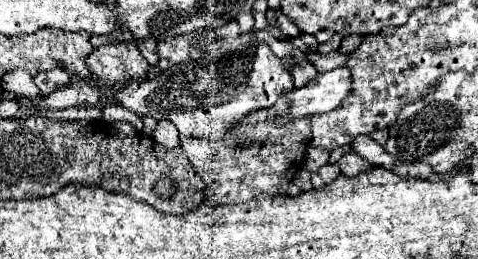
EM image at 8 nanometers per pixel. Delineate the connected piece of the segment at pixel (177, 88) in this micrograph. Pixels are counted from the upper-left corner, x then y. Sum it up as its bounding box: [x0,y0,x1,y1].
[118,36,292,140]

